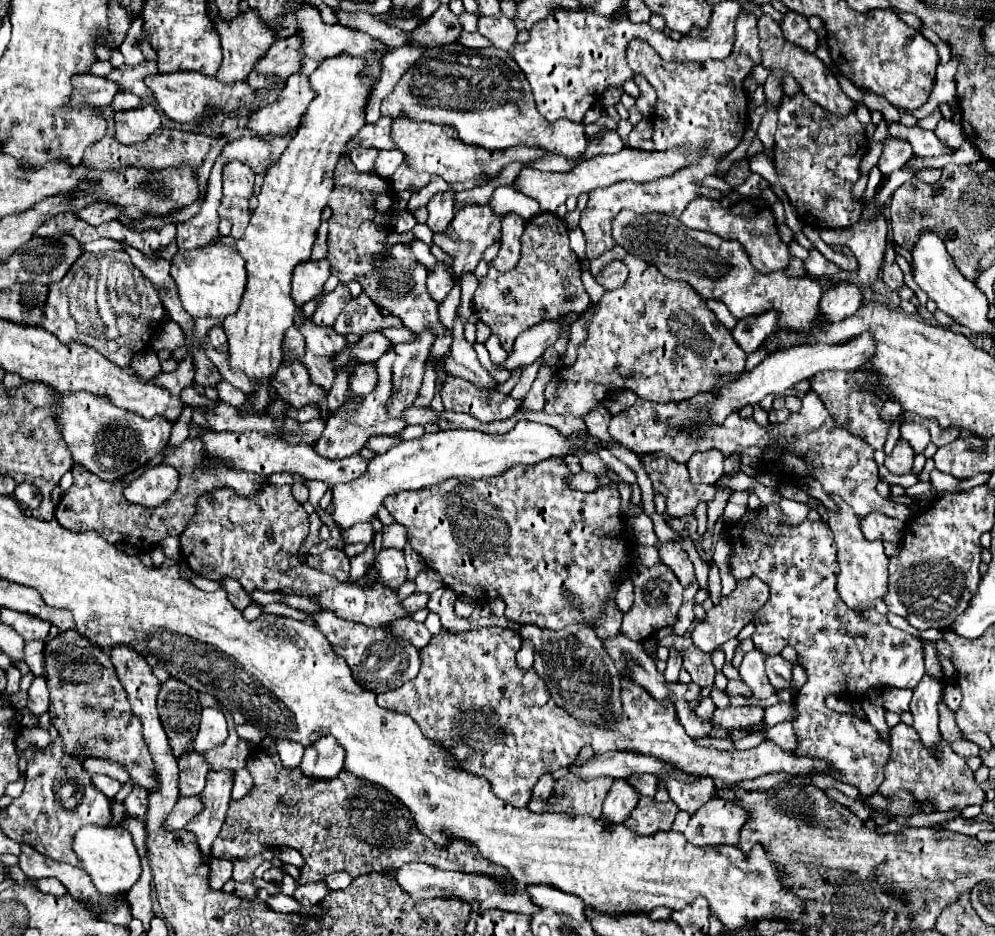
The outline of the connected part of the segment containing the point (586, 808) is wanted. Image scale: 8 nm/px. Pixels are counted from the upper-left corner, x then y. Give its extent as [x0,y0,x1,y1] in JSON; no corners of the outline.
[549,778,613,818]

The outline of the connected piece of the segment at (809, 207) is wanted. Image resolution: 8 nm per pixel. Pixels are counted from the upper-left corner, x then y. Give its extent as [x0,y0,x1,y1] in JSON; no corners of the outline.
[773,92,869,228]

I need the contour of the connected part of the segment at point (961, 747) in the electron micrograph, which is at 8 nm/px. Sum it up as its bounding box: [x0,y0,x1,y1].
[951,740,979,758]

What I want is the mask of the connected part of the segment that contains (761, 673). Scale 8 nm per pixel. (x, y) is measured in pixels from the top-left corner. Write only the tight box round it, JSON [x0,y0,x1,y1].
[739,648,775,698]

